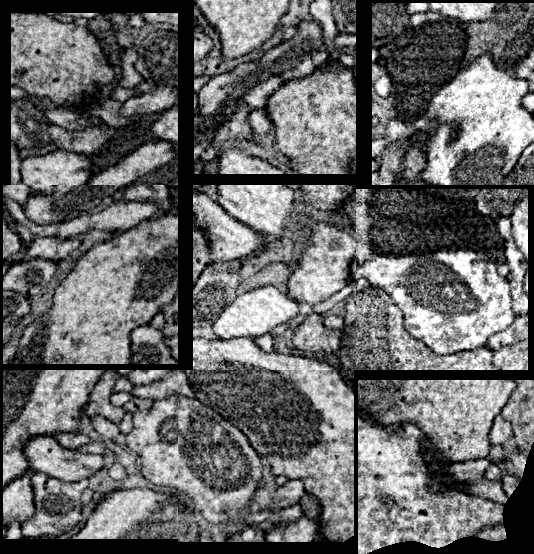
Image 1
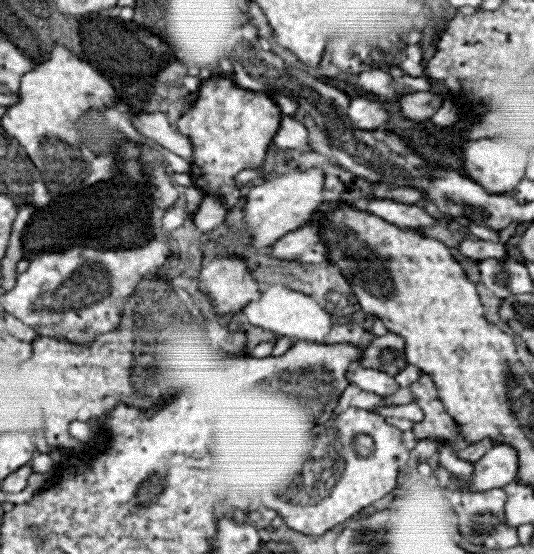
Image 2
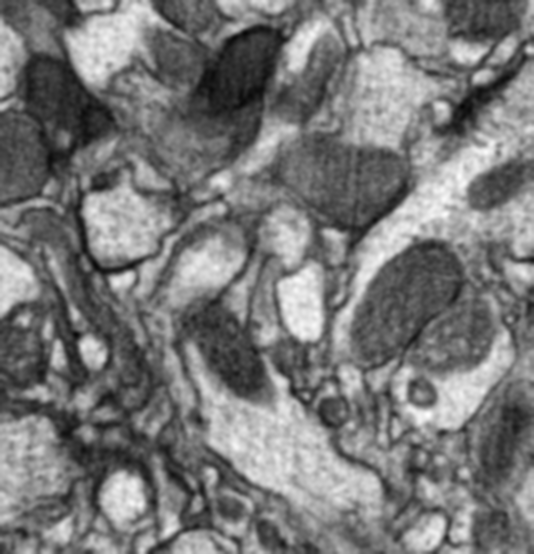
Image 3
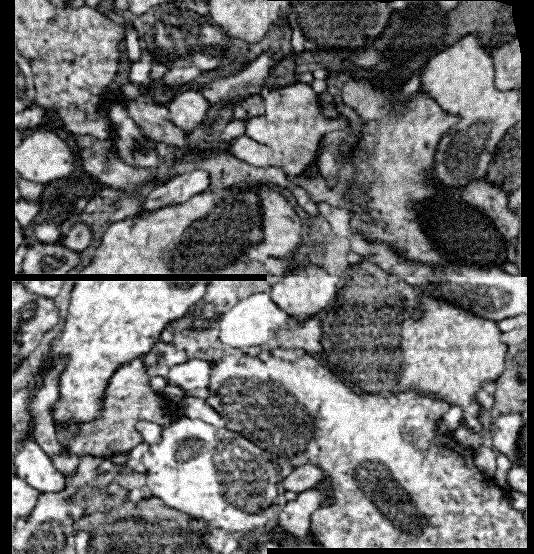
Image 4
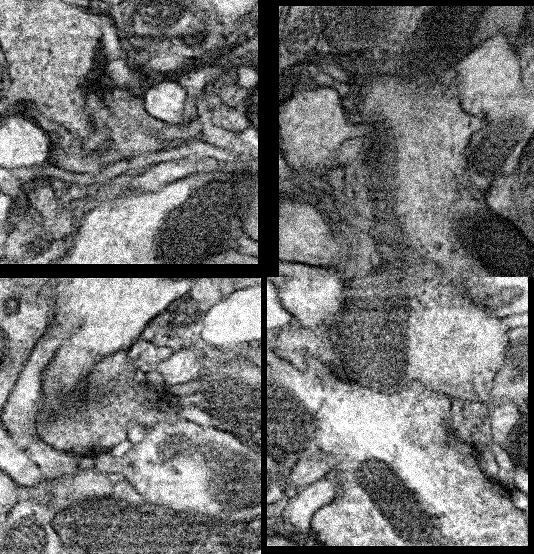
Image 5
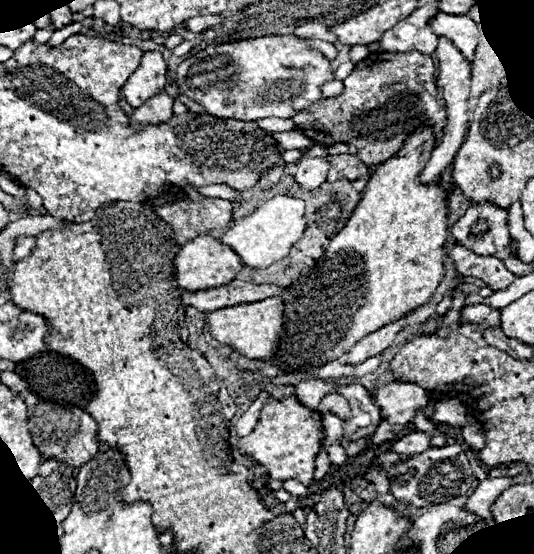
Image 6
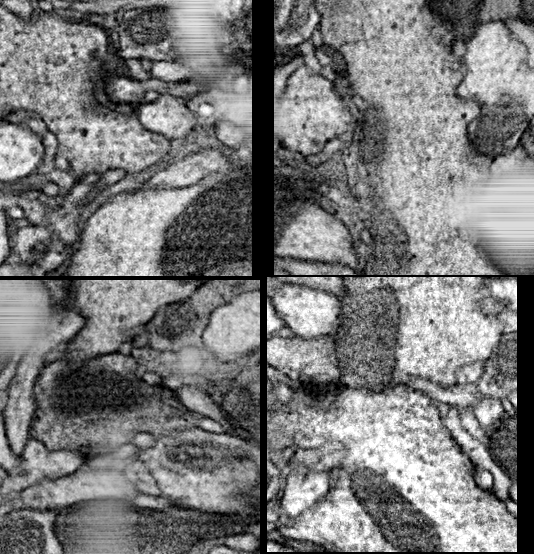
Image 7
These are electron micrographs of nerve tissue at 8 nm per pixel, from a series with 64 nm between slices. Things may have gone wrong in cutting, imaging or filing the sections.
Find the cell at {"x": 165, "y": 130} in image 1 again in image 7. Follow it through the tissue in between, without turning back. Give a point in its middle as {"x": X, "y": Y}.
{"x": 168, "y": 115}

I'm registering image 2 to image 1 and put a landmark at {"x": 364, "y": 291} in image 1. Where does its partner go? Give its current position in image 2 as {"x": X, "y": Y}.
{"x": 162, "y": 287}

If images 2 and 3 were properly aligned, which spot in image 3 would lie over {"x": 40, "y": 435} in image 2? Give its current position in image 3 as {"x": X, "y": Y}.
{"x": 452, "y": 73}

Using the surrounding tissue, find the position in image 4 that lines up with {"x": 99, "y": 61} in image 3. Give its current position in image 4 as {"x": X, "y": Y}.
{"x": 446, "y": 83}

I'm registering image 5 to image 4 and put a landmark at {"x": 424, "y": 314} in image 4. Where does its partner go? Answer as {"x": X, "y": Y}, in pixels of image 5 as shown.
{"x": 425, "y": 313}

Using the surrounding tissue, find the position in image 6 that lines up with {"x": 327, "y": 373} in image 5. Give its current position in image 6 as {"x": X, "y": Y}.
{"x": 172, "y": 199}

